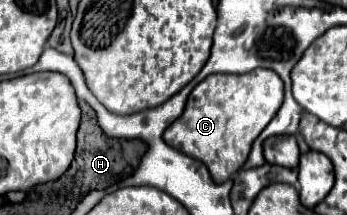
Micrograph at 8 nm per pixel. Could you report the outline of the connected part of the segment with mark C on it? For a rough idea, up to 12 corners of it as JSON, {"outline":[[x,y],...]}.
{"outline":[[274,71],[208,75],[164,141],[216,183],[276,115]]}

